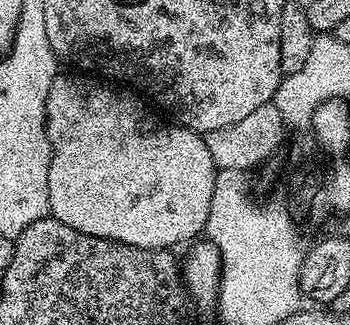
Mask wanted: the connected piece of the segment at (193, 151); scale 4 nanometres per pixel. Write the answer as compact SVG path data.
M75 73L72 74L66 75L65 78L64 75L57 76L54 84L50 84L50 96L46 96L46 132L52 145L50 176L48 177L48 209L51 217L57 218L62 224L70 224L70 228L83 234L109 238L115 242L130 244L138 248L167 250L176 248L179 242L185 241L184 243L187 243L189 240L203 235L210 216L210 200L214 196L214 184L218 173L214 164L214 156L210 156L210 148L206 148L204 143L204 135L197 134L195 130L188 130L179 124L169 124L167 121L164 121L165 123L159 122L147 110L149 107L135 93L123 94L120 90L107 90L106 87L96 83L99 81L89 80L87 77L77 76Z

